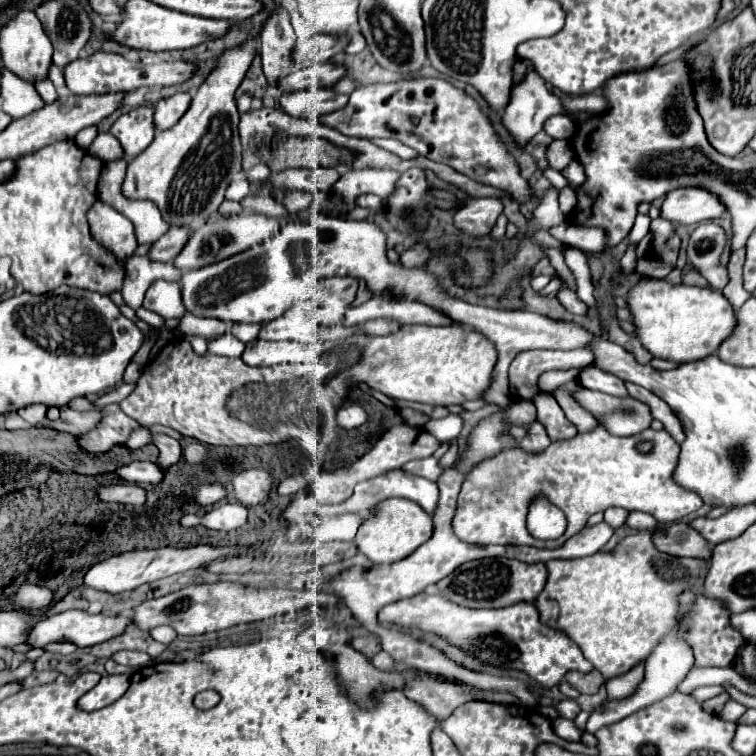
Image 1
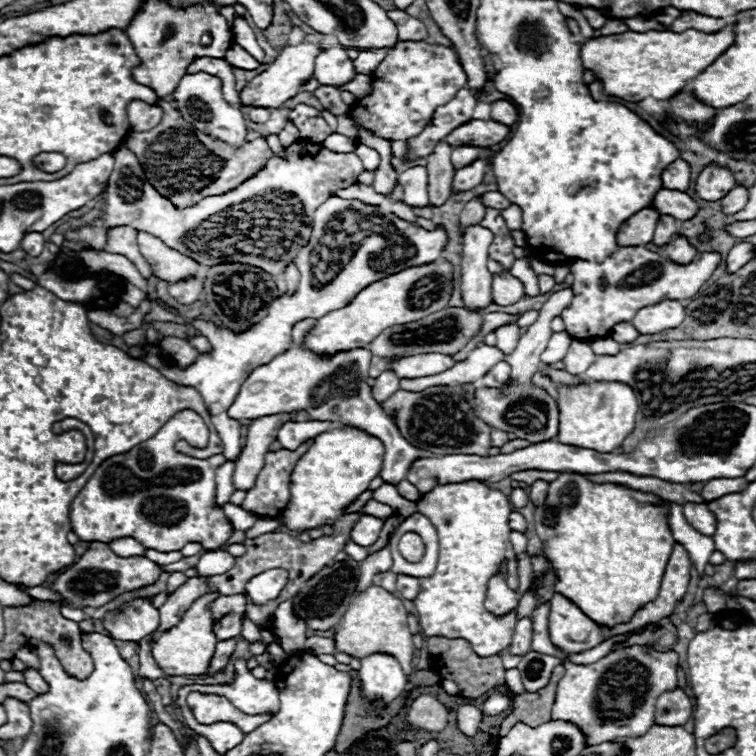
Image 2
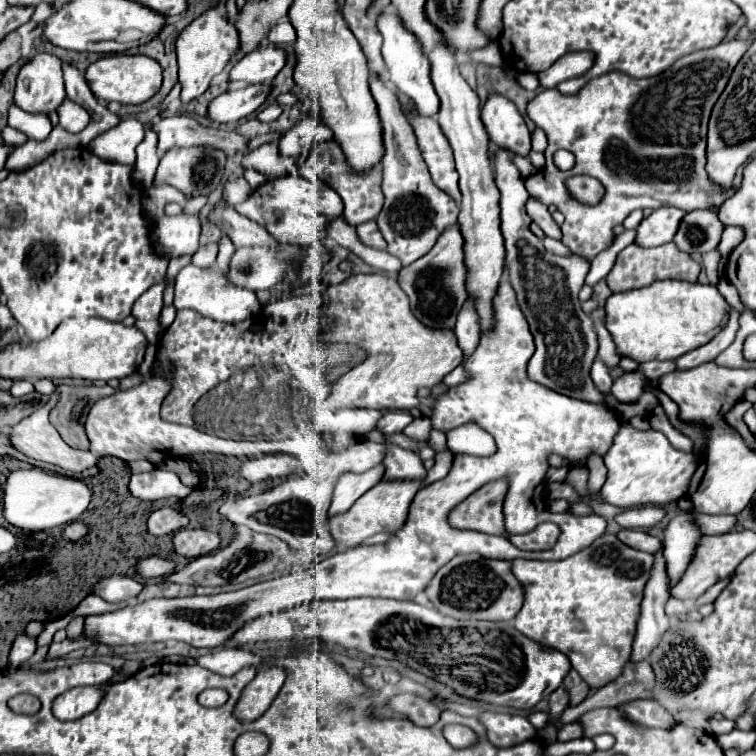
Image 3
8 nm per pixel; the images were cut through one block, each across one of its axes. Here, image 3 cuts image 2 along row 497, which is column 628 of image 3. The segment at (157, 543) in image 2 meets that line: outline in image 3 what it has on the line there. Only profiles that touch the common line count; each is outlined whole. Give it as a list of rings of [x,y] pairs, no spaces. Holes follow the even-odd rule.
[[[742,40],[722,42],[712,50],[692,52],[676,60],[668,72],[644,80],[630,78],[622,72],[608,72],[590,80],[576,96],[564,96],[556,86],[586,74],[594,64],[592,52],[568,52],[538,74],[540,86],[554,90],[542,90],[526,108],[534,124],[548,136],[548,148],[544,152],[546,166],[526,178],[526,190],[532,198],[554,204],[566,216],[562,224],[562,242],[570,252],[592,260],[612,242],[612,228],[622,224],[632,210],[656,210],[662,206],[674,206],[688,212],[708,206],[720,208],[722,202],[732,196],[732,188],[720,192],[708,182],[704,170],[706,128],[710,112],[746,48],[748,44]],[[558,148],[570,150],[576,156],[572,170],[562,172],[554,166],[552,156]],[[694,170],[700,170],[700,184],[690,184]],[[574,174],[598,178],[606,188],[602,202],[586,206],[572,200],[564,188],[564,178]]]

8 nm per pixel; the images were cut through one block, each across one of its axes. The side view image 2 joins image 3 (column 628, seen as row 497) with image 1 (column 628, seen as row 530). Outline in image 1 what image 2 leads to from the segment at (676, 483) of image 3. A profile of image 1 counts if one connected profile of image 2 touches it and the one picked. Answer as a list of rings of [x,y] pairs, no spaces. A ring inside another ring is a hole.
[[[600,422],[590,432],[578,432],[574,438],[550,442],[550,446],[544,448],[542,452],[526,452],[520,446],[502,450],[496,456],[478,462],[478,466],[474,466],[466,476],[458,498],[454,532],[460,540],[470,544],[526,544],[526,546],[540,546],[540,548],[560,548],[570,536],[574,536],[586,526],[586,520],[592,514],[604,512],[610,506],[620,506],[630,512],[634,510],[650,512],[660,522],[682,520],[684,516],[690,516],[692,512],[702,508],[704,502],[696,492],[684,490],[674,482],[672,474],[678,464],[678,452],[680,452],[680,446],[672,440],[672,436],[666,430],[656,432],[648,428],[642,434],[620,438],[620,436],[610,436],[610,432]],[[638,442],[652,442],[652,450],[648,454],[642,454],[636,448]],[[538,496],[548,498],[554,506],[564,510],[568,518],[566,532],[556,540],[538,540],[526,528],[528,506]]]

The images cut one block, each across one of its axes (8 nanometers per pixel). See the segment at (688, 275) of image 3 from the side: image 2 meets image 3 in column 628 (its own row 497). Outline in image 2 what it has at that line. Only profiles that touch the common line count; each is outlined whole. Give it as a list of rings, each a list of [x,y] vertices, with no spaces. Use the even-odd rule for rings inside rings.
[[[314,438],[306,440],[296,450],[280,448],[276,452],[268,452],[266,464],[258,474],[254,488],[246,494],[240,506],[260,518],[276,518],[290,500],[288,486],[290,486],[290,474],[294,470],[294,464],[312,446],[312,442]]]

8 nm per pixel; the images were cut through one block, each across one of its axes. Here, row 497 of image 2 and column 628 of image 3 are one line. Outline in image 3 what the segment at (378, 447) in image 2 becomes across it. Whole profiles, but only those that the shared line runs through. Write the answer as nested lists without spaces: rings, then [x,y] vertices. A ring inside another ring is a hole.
[[[660,280],[646,288],[612,294],[604,308],[604,326],[616,344],[618,356],[636,362],[680,358],[682,354],[710,342],[720,332],[730,312],[728,302],[716,286],[682,280]]]

